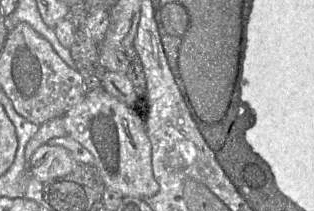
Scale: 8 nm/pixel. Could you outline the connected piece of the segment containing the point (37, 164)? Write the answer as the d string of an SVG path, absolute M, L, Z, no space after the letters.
M46 143L31 158L31 174L45 183L69 174L77 163L66 148Z

